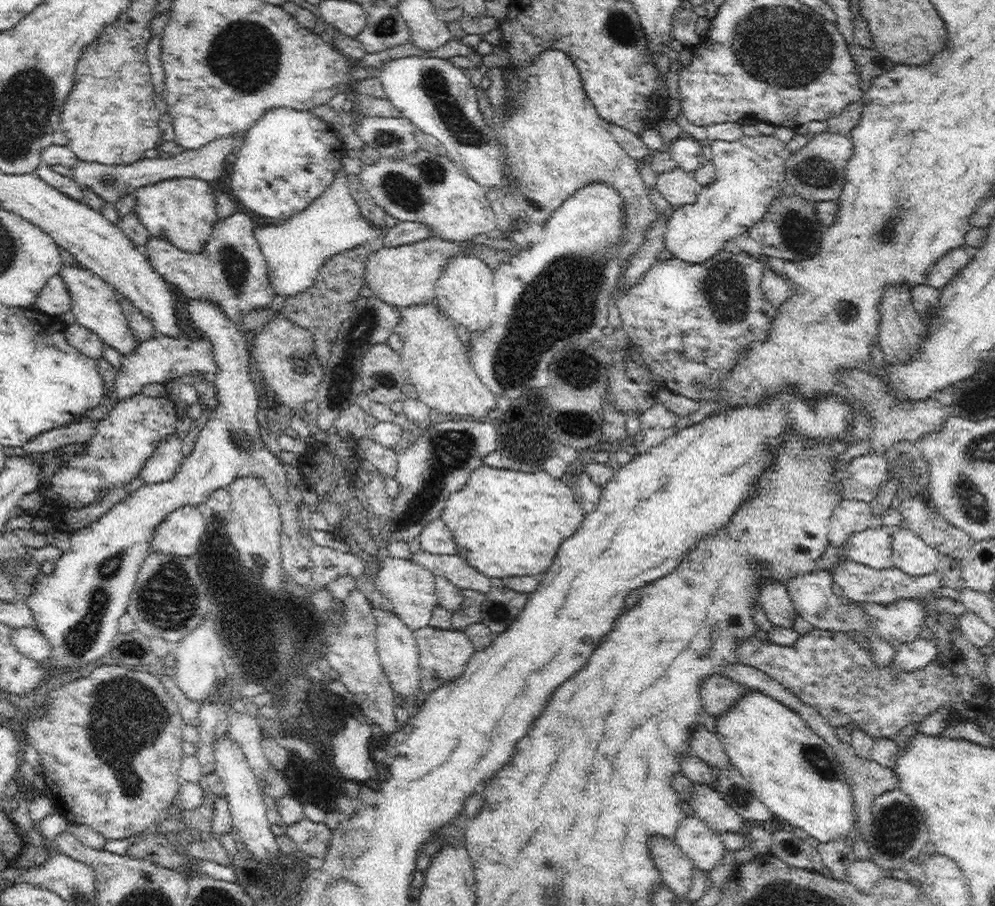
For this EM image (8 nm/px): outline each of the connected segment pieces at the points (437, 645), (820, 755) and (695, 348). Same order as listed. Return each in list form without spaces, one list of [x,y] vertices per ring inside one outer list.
[[[429,626],[416,630],[413,636],[417,640],[420,653],[422,688],[417,694],[417,703],[420,706],[426,704],[426,699],[444,683],[450,682],[460,676],[466,668],[470,657],[477,651],[465,632],[446,630],[433,630]]]
[[[762,693],[746,695],[728,714],[717,720],[717,735],[738,772],[748,781],[768,811],[794,829],[800,828],[814,844],[854,838],[857,826],[852,787],[835,750],[820,738],[794,710]]]
[[[724,249],[701,265],[692,265],[684,263],[684,261],[667,258],[661,262],[654,263],[646,273],[644,280],[635,289],[632,289],[625,297],[618,297],[617,306],[621,314],[621,322],[625,328],[625,332],[630,337],[634,354],[640,355],[646,362],[646,365],[654,369],[654,373],[660,377],[660,381],[663,381],[664,388],[670,389],[673,393],[687,396],[690,399],[698,399],[694,382],[709,382],[711,386],[716,386],[722,378],[726,377],[729,369],[736,363],[743,347],[746,347],[754,340],[761,340],[767,336],[766,326],[774,318],[777,310],[765,297],[761,287],[761,278],[766,268],[765,260],[760,257],[753,256],[745,251],[733,254]]]

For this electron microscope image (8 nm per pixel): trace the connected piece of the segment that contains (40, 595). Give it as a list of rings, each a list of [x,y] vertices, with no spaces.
[[[189,301],[189,305],[187,306],[189,309],[190,318],[192,318],[195,326],[201,329],[202,331],[206,332],[206,335],[210,337],[212,343],[214,343],[214,347],[216,347],[216,361],[218,361],[218,365],[220,365],[220,374],[218,374],[218,388],[219,388],[219,395],[220,395],[220,403],[222,403],[222,408],[220,408],[220,412],[218,414],[214,414],[212,416],[212,420],[209,420],[203,429],[199,432],[199,437],[195,442],[195,447],[191,451],[191,453],[184,459],[184,462],[181,464],[181,467],[178,469],[176,476],[174,476],[173,480],[168,480],[168,482],[164,482],[164,484],[145,484],[136,492],[132,492],[128,495],[127,498],[121,500],[119,503],[116,503],[107,513],[103,514],[101,518],[93,523],[90,523],[86,528],[82,528],[81,530],[76,530],[75,532],[71,533],[71,551],[68,553],[64,553],[64,556],[60,559],[60,562],[55,566],[54,572],[46,576],[46,578],[40,580],[41,583],[36,585],[36,589],[34,590],[34,595],[29,598],[29,605],[32,607],[34,611],[36,619],[38,619],[38,628],[49,637],[49,639],[53,642],[54,645],[54,652],[55,658],[54,664],[62,666],[62,667],[71,667],[71,666],[80,666],[88,662],[93,662],[98,660],[100,657],[109,655],[111,642],[115,639],[115,637],[119,634],[119,626],[118,620],[122,618],[123,614],[127,613],[127,608],[129,605],[129,600],[131,598],[132,591],[135,587],[135,582],[137,581],[139,572],[141,571],[142,565],[144,561],[147,559],[147,556],[154,550],[153,544],[157,535],[157,530],[160,528],[161,524],[164,524],[164,521],[167,519],[167,516],[170,516],[172,512],[174,512],[180,506],[184,506],[184,504],[198,504],[201,506],[205,506],[208,498],[214,494],[214,492],[222,491],[229,489],[230,486],[234,486],[236,480],[246,480],[248,478],[254,478],[255,480],[260,480],[264,487],[267,489],[267,492],[270,494],[274,502],[276,502],[276,507],[278,507],[278,511],[280,511],[280,520],[281,520],[281,559],[282,559],[282,566],[285,574],[288,576],[291,582],[298,583],[301,587],[309,586],[311,581],[311,576],[313,573],[313,563],[310,561],[310,551],[302,546],[302,536],[303,532],[300,531],[300,528],[303,527],[303,523],[301,522],[301,518],[298,517],[298,507],[299,504],[295,504],[290,495],[289,495],[289,487],[291,486],[287,480],[287,472],[286,468],[282,468],[282,463],[277,460],[277,457],[272,455],[269,450],[264,446],[261,449],[256,449],[255,453],[248,454],[242,453],[242,451],[238,451],[232,443],[230,443],[230,432],[251,432],[251,434],[258,434],[259,435],[259,423],[257,422],[257,411],[259,410],[258,398],[256,396],[256,391],[254,390],[254,384],[249,377],[249,352],[246,349],[246,340],[239,334],[239,332],[232,327],[232,323],[226,320],[226,317],[222,315],[222,311],[218,309],[218,307],[214,307],[214,305],[210,305],[210,303],[206,303],[206,301]]]

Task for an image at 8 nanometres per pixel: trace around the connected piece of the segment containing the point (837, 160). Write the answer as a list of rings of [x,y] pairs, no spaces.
[[[818,133],[814,139],[790,156],[784,164],[785,184],[790,184],[793,194],[815,204],[820,201],[838,200],[844,186],[844,166],[852,154],[852,143],[846,136]]]

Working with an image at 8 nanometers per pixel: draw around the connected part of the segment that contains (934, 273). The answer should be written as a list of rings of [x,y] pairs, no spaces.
[[[967,246],[952,249],[930,271],[929,284],[934,288],[945,289],[970,264],[973,258],[974,251]]]

